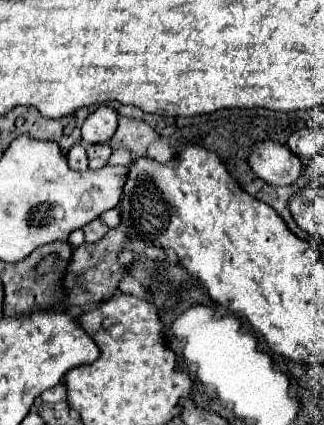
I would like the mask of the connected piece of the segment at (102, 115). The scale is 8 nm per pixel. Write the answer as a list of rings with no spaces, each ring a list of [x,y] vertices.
[[[102,105],[82,125],[82,141],[84,145],[94,143],[108,143],[108,139],[114,135],[118,125],[118,115],[112,107]]]

